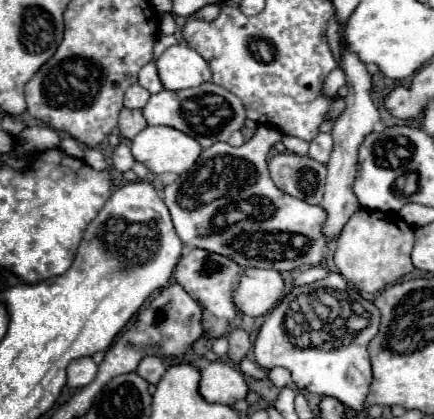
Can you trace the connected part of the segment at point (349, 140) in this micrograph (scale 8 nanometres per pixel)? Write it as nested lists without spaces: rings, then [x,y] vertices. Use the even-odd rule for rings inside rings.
[[[343,49],[343,61],[341,61],[341,69],[345,71],[347,75],[347,107],[345,111],[341,113],[341,117],[335,121],[333,129],[331,129],[331,135],[333,135],[333,141],[335,141],[335,147],[333,147],[333,153],[331,153],[331,159],[329,159],[329,175],[327,175],[327,183],[325,183],[325,195],[323,195],[323,201],[321,201],[321,207],[327,211],[327,221],[325,221],[325,235],[329,239],[337,237],[343,229],[343,225],[347,223],[347,219],[361,209],[355,193],[353,193],[353,181],[355,181],[355,171],[357,171],[357,151],[363,143],[363,139],[375,129],[375,125],[379,123],[379,111],[377,107],[373,105],[371,101],[371,75],[367,73],[367,67],[365,63],[359,61],[357,55],[349,53]]]

